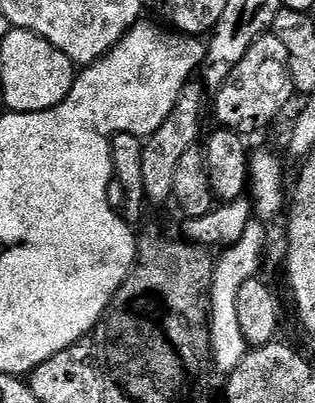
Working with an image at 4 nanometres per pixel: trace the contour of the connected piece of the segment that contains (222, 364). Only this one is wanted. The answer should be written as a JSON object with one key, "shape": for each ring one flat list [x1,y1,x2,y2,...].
{"shape":[[252,218,245,229,245,234,233,246,222,249,215,261,213,286,211,287,211,315,209,327,211,329,211,347,214,349,213,364,219,367,223,374,230,374,236,365,247,355,249,347,241,334,241,326,237,322,236,301,241,286,247,279,260,275,259,255,267,244,268,225,258,218]]}

